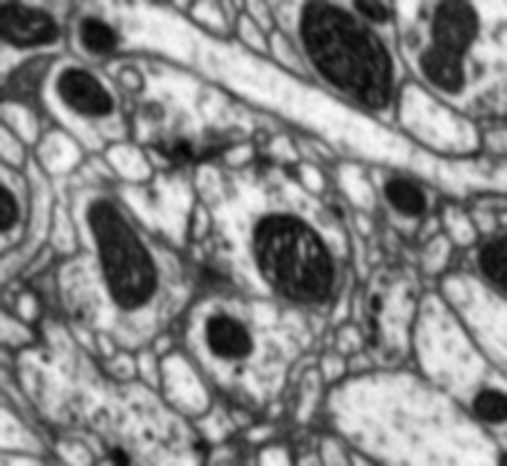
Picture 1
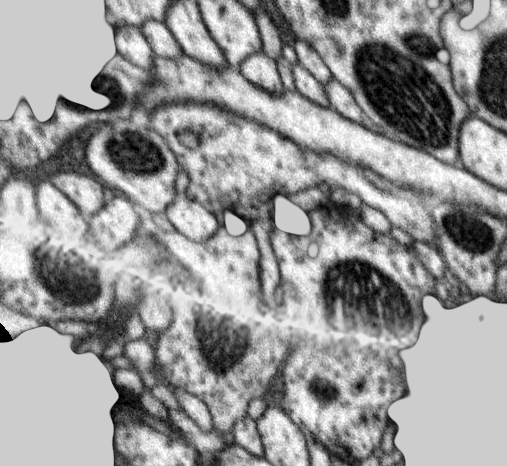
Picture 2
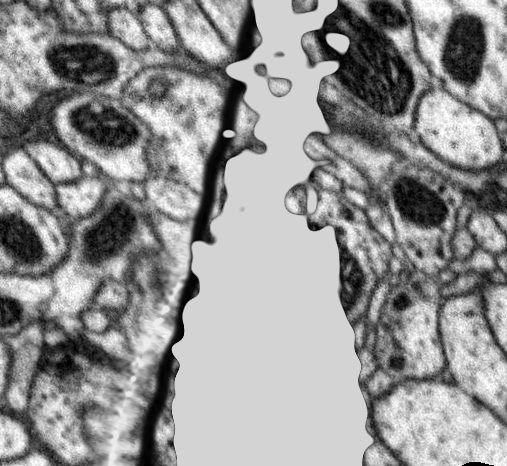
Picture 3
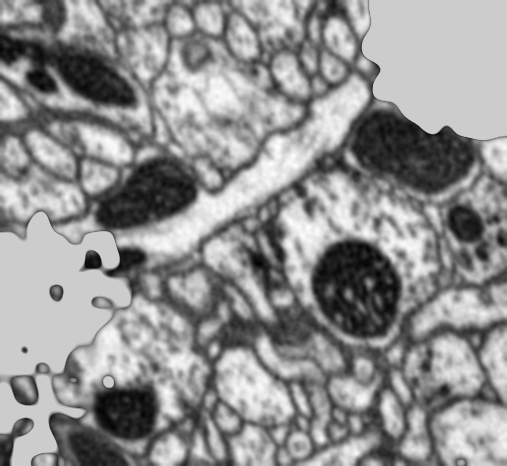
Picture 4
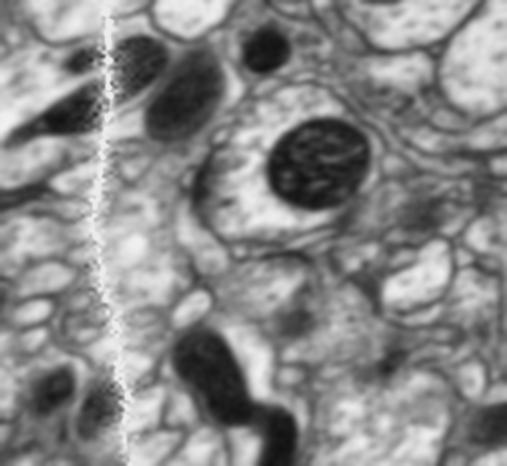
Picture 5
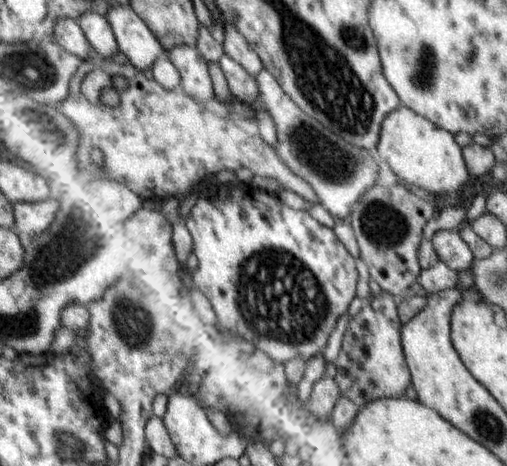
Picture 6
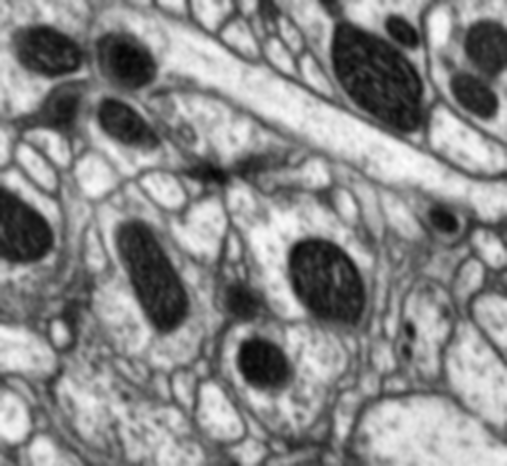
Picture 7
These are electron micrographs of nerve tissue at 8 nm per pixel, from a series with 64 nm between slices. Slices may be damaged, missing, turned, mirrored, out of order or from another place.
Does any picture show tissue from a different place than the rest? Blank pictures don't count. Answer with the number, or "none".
none

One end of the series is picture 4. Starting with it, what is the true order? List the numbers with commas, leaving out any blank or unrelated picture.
4, 5, 6, 3, 2, 1, 7

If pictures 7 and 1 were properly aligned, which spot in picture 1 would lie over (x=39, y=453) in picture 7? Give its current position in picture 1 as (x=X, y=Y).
(x=4, y=426)

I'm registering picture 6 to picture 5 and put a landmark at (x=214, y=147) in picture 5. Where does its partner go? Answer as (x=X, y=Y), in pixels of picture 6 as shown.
(x=276, y=193)

